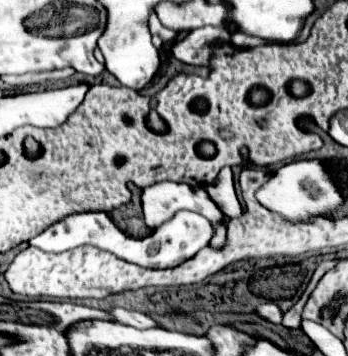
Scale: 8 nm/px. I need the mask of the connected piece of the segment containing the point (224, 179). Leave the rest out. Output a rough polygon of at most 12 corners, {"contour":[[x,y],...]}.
{"contour":[[231,167],[221,169],[207,193],[227,217],[243,209]]}

